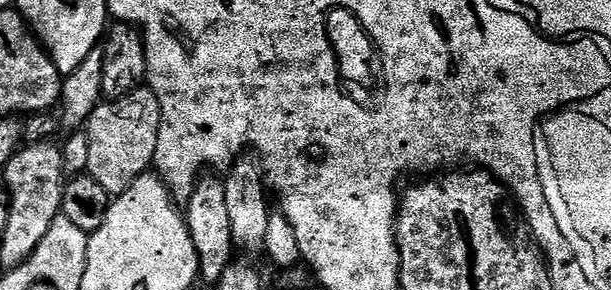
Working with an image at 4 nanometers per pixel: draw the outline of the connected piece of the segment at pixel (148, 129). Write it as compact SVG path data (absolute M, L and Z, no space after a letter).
M137 89L120 99L101 101L90 113L88 131L88 167L91 175L109 197L121 195L140 175L155 164L160 132L160 102L151 89Z

